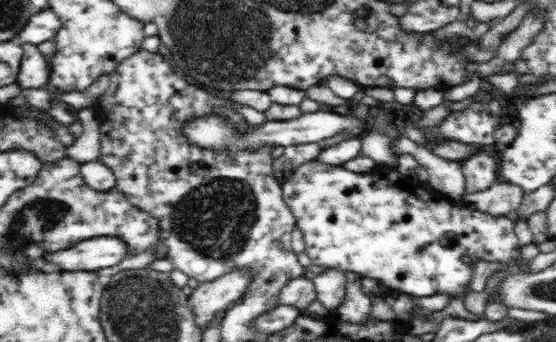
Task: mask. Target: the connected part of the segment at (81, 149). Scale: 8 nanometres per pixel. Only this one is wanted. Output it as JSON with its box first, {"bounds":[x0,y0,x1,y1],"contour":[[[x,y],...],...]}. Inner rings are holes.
{"bounds":[66,109,102,163],"contour":[[[82,109],[79,111],[79,119],[83,132],[74,144],[66,147],[66,157],[77,160],[79,163],[96,162],[100,156],[100,138],[102,136],[94,109]]]}

